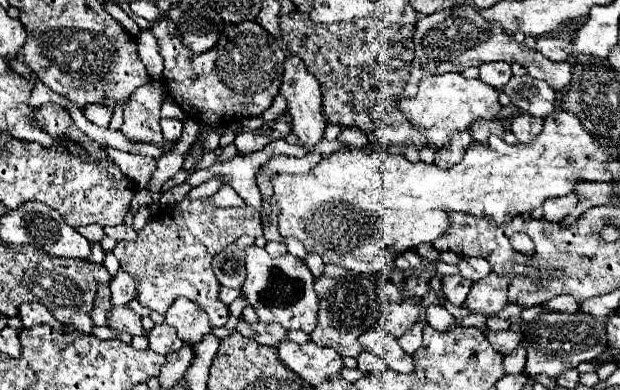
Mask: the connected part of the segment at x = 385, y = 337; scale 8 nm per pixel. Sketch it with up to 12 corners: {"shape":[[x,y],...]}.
{"shape":[[381,325],[365,331],[365,351],[391,369],[411,373],[415,359]]}

